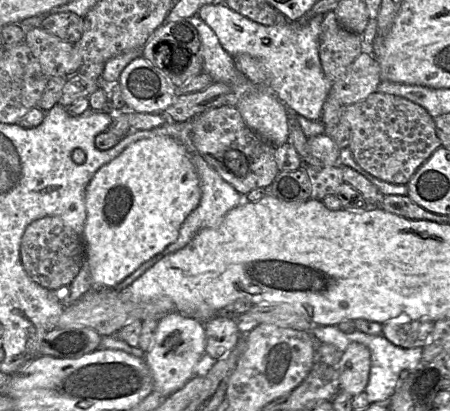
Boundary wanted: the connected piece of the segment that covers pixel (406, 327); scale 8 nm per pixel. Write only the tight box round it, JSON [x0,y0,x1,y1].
[382,321,434,348]

